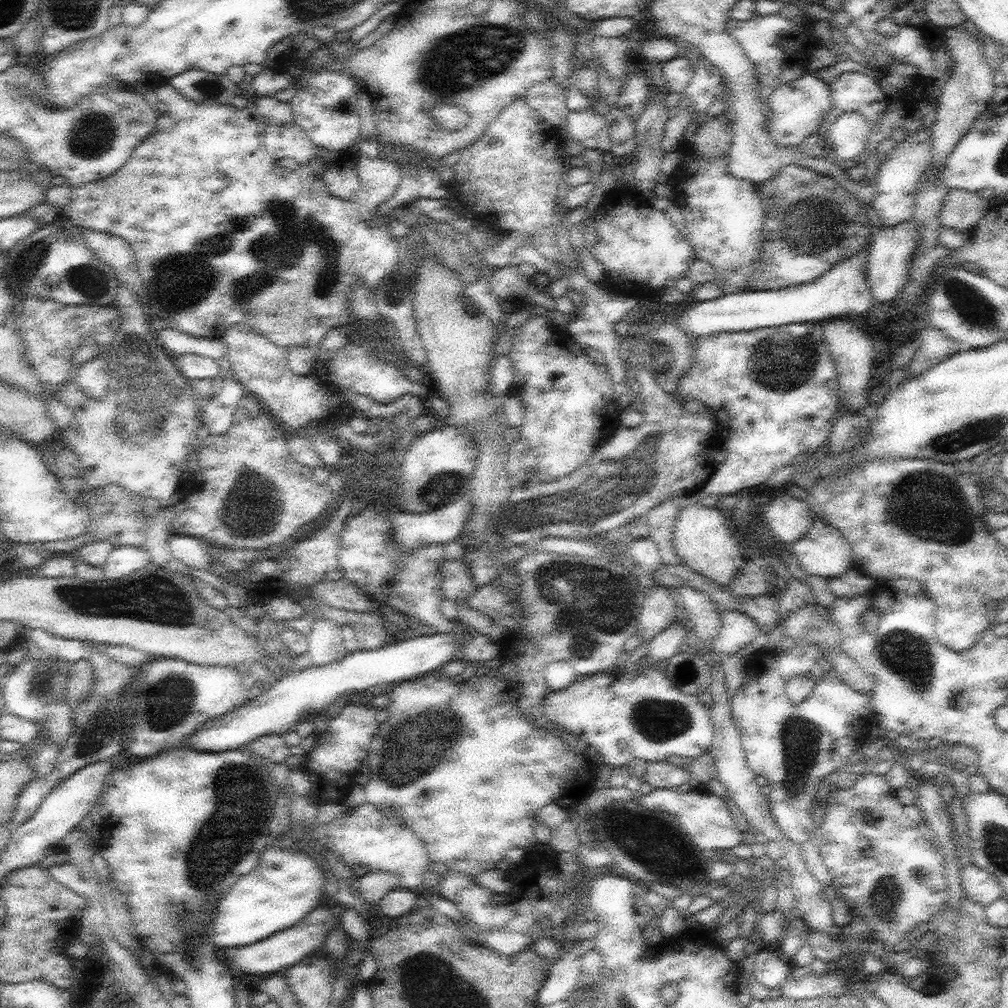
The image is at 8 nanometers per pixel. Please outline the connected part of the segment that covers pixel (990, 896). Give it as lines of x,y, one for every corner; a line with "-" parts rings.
970,863
960,865
960,878
965,896
974,902
990,906
998,898
1004,897
1002,881
984,868

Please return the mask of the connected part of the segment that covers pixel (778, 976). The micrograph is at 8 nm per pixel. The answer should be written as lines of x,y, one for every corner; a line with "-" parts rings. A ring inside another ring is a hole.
763,949
756,952
752,977
766,988
779,988
784,979
791,974
792,964
778,956
777,950

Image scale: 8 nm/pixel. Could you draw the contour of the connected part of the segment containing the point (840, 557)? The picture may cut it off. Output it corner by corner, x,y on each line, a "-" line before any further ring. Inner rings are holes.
812,512
812,517
814,517
814,524
812,524
810,532
808,532
804,538
798,540
798,542
794,542
793,544
792,552
794,553
794,556
796,556
796,558
800,561
800,564
808,571
808,574
824,576
824,578
827,579
842,576
844,572
848,572
848,570
853,568
854,557
851,544
848,542
846,536
844,536
842,532
838,531
838,528
834,528
832,524
828,524
824,518
816,516
814,512

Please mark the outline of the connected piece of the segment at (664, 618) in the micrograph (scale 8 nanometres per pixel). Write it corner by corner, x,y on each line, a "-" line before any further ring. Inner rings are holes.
654,586
646,593
635,634
640,636
642,644
646,646
676,620
676,601
670,595
670,590

